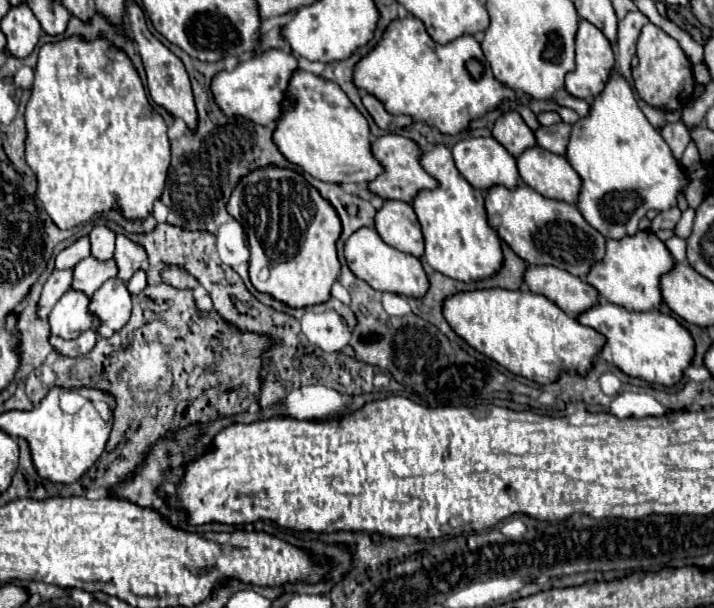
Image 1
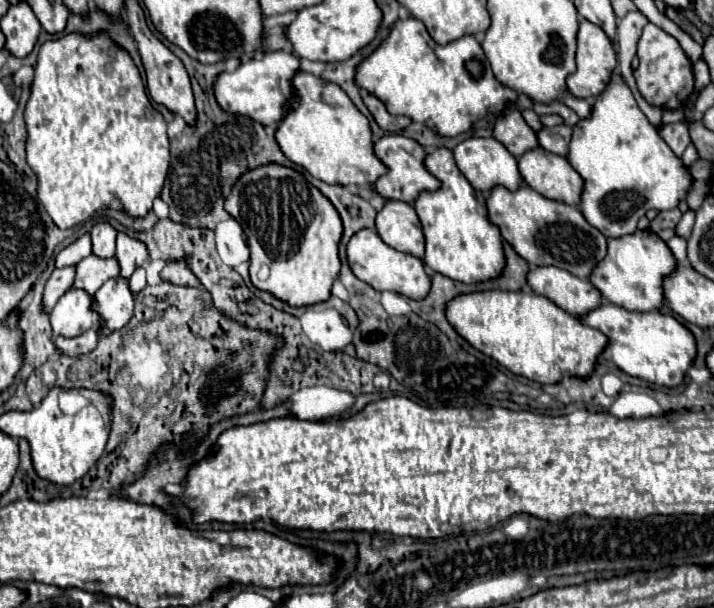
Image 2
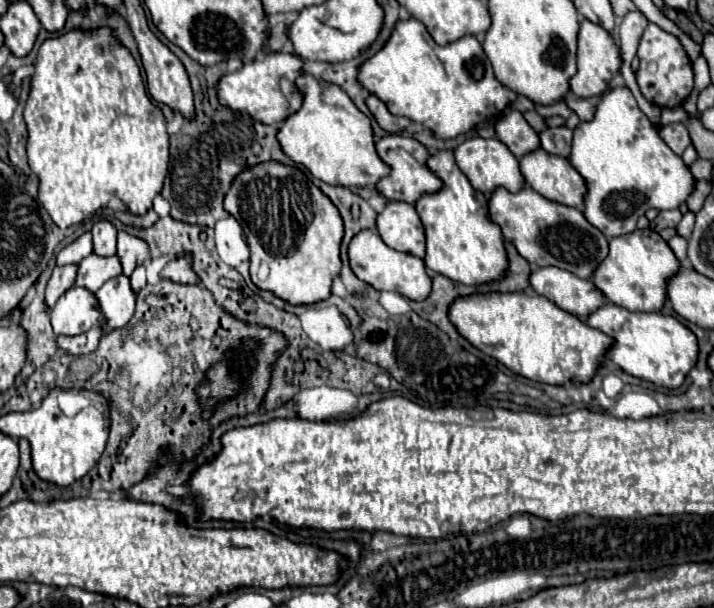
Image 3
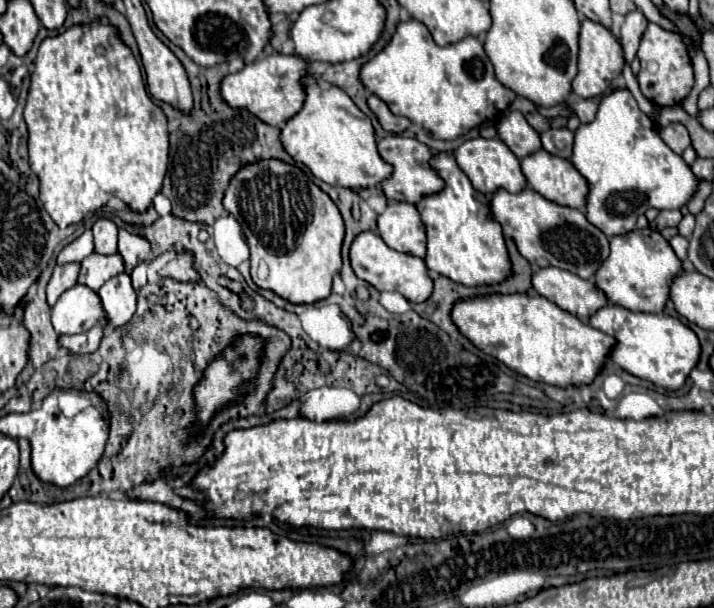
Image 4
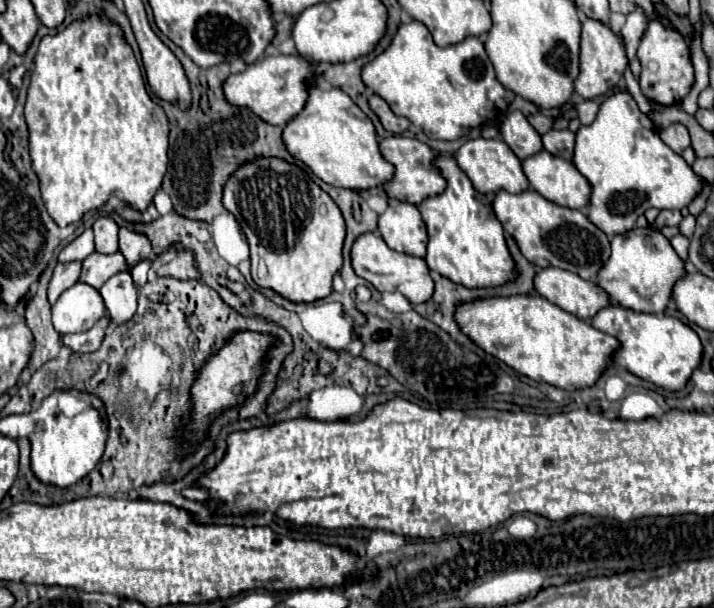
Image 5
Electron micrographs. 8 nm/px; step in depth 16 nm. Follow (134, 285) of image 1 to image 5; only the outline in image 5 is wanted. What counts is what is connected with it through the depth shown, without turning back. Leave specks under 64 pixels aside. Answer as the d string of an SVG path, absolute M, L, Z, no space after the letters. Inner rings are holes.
M140 260L136 266L132 266L132 276L134 276L136 286L144 286L146 284L146 274L148 274L152 262L154 260Z

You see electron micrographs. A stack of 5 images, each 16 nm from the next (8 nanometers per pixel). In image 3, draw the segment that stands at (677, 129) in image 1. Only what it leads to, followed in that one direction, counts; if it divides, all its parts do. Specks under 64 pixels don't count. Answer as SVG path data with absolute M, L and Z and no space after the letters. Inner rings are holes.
M668 124L668 126L660 128L660 136L678 156L682 156L686 146L690 146L690 136L688 136L688 130L684 124Z

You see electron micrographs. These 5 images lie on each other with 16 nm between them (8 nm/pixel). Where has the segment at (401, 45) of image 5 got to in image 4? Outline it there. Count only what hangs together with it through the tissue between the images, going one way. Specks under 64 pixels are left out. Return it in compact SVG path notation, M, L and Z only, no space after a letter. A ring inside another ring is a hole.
M418 20L398 24L390 44L378 56L374 56L370 62L362 66L360 80L370 92L380 96L396 116L406 116L412 124L420 124L430 134L430 138L440 140L456 140L458 136L464 136L482 122L498 122L516 98L512 90L504 88L496 80L494 68L478 38L466 36L464 40L442 48L432 40L428 28Z

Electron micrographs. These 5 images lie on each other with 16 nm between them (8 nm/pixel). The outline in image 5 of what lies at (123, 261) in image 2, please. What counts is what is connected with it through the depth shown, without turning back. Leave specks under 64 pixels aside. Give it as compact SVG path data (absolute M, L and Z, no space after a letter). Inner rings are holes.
M128 228L120 230L120 252L126 256L130 268L140 262L142 258L152 258L152 242L148 240L148 236L132 232Z

